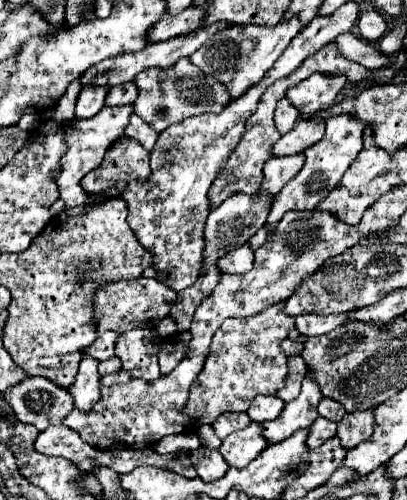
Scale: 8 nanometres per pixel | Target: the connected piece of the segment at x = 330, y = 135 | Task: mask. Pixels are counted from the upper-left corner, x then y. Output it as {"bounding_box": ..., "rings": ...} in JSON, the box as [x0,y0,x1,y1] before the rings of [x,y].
{"bounding_box":[267,116,363,240],"rings":[[[333,116],[325,124],[327,124],[327,128],[325,128],[323,140],[319,140],[317,144],[313,144],[311,148],[307,148],[303,152],[305,164],[303,164],[301,172],[295,178],[291,178],[289,184],[273,200],[271,212],[267,216],[267,240],[271,240],[271,236],[275,232],[273,224],[277,224],[285,212],[315,208],[315,204],[319,204],[319,200],[323,200],[323,196],[327,196],[327,192],[331,192],[331,188],[335,188],[339,184],[339,178],[345,174],[345,170],[351,166],[355,156],[361,152],[363,124],[359,120],[355,120],[351,116]]]}

